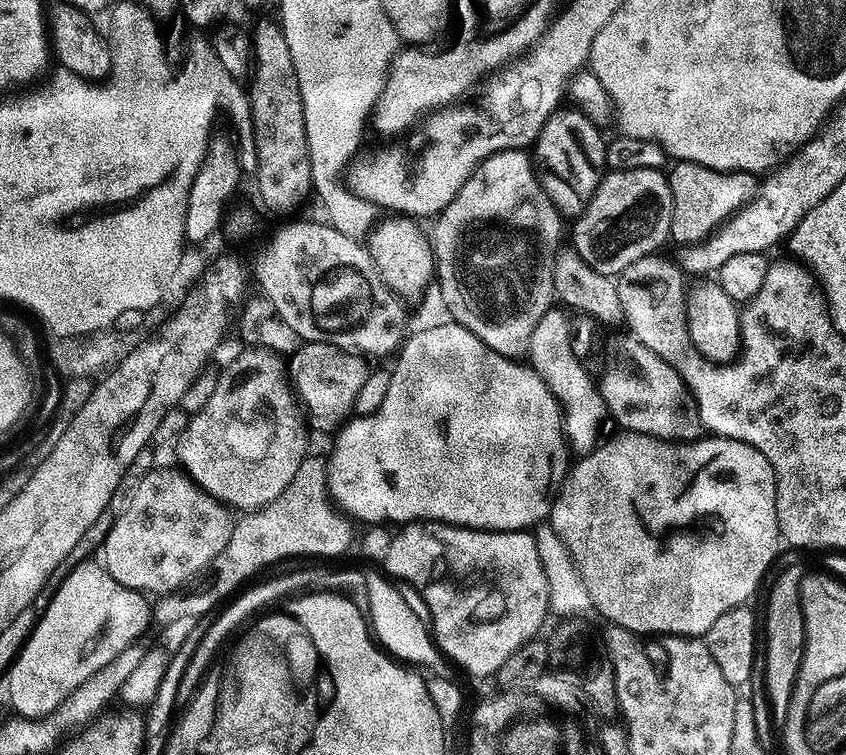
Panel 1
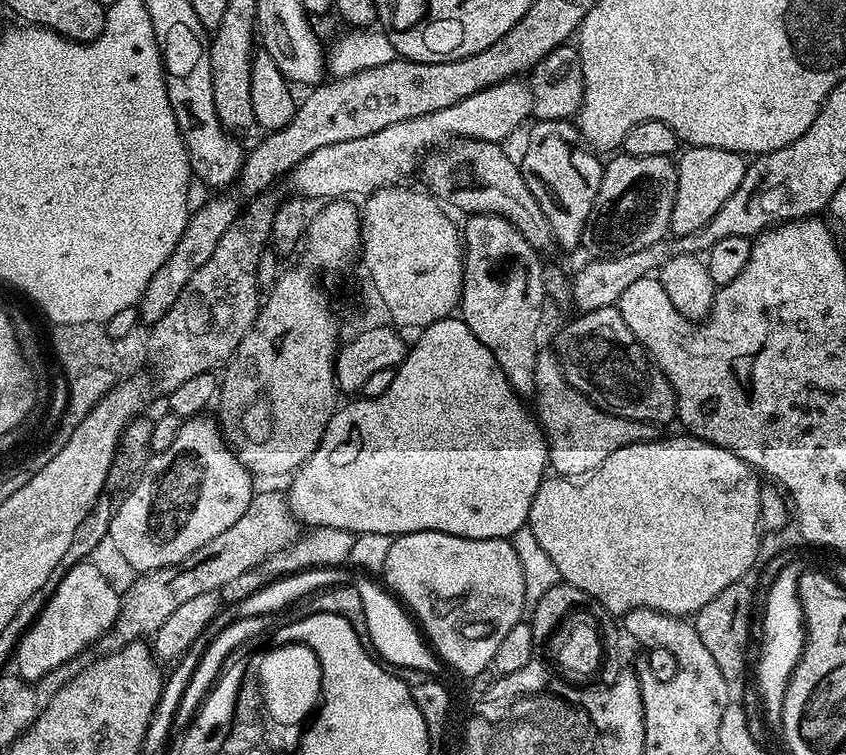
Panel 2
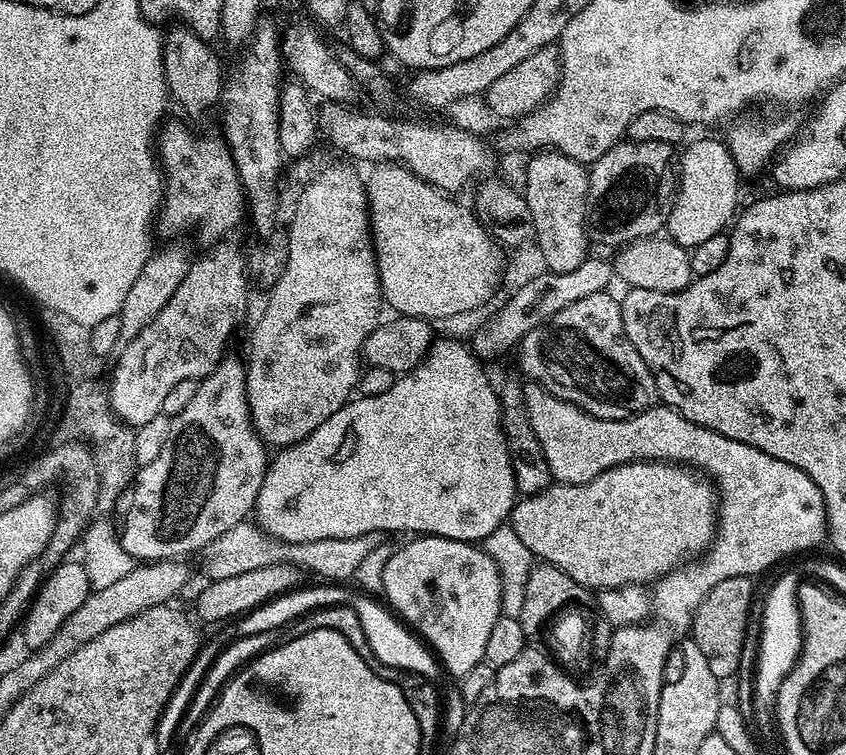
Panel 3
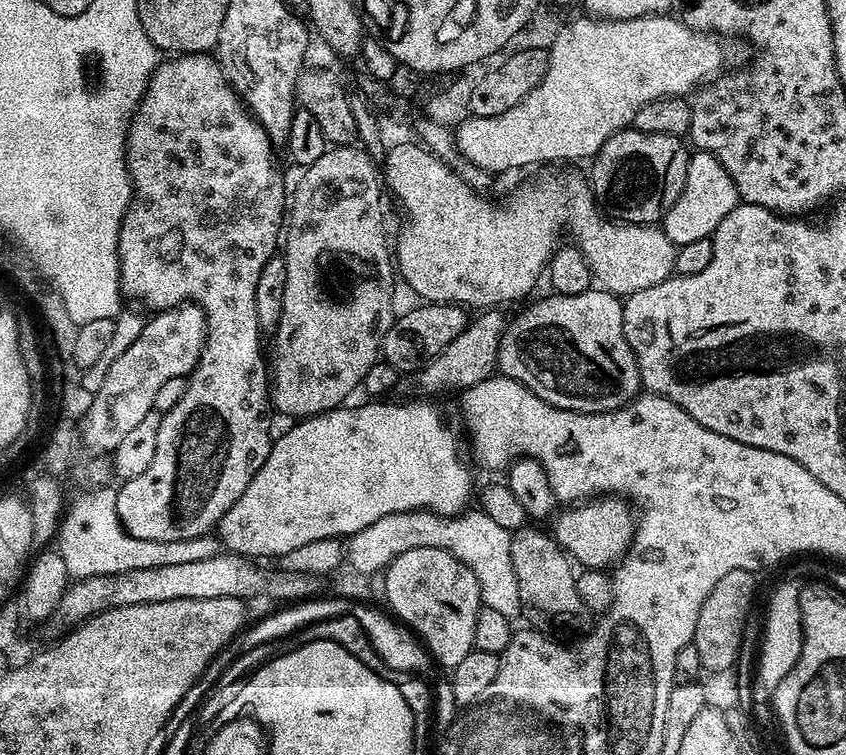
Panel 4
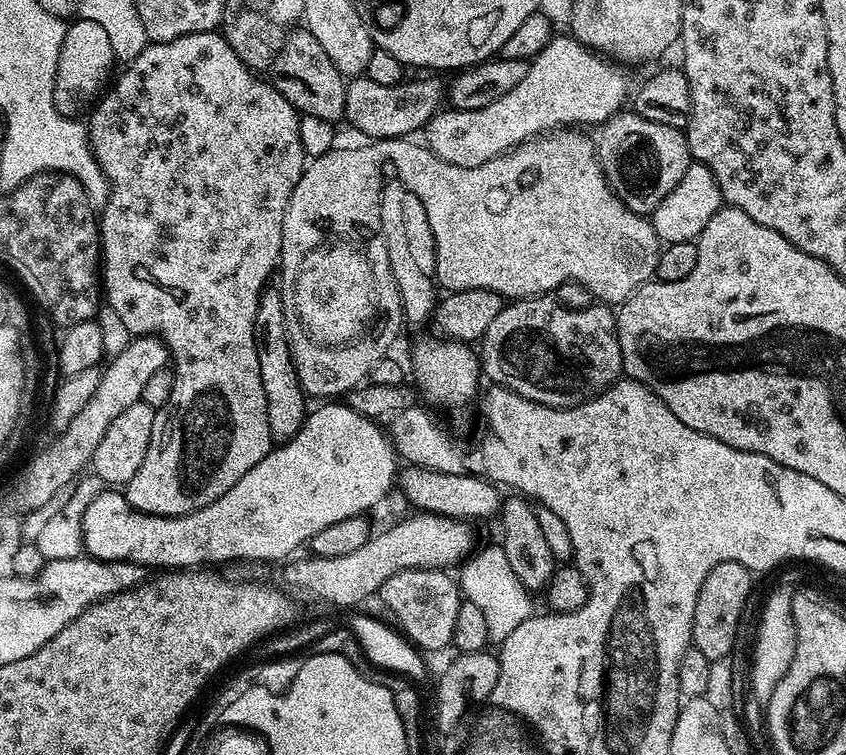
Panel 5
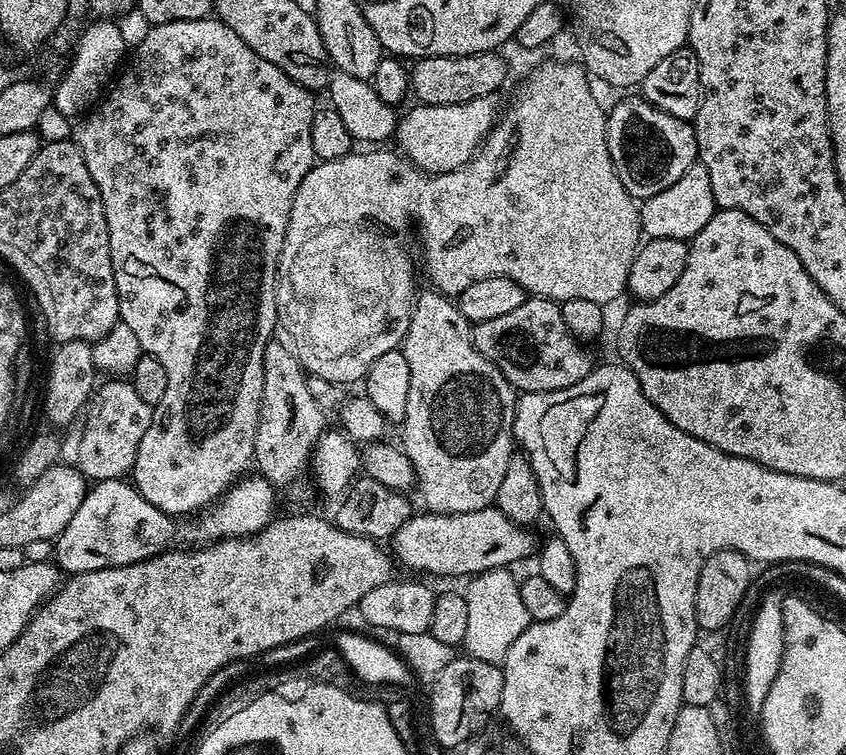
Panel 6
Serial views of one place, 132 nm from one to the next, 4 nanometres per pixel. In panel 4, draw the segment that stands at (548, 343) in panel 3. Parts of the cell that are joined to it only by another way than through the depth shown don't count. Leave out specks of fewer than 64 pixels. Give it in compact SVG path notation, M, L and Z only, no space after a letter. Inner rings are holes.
M589 290L573 296L548 294L545 300L530 305L513 320L509 319L500 336L496 367L503 375L538 394L538 398L571 412L609 412L636 399L642 388L636 356L626 342L621 297L603 290Z

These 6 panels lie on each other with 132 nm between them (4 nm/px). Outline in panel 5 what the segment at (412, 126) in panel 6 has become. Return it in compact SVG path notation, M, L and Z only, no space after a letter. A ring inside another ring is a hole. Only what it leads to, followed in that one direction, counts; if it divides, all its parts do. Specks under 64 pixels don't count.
M559 34L553 35L545 48L530 60L528 69L526 70L526 78L522 78L522 82L518 82L518 86L514 86L514 90L508 91L507 94L502 94L502 98L490 102L490 106L482 106L478 110L447 110L448 112L440 110L436 112L434 117L429 120L426 125L426 133L428 132L428 139L426 139L427 148L429 148L438 159L450 162L459 168L477 168L478 166L482 166L482 162L490 162L494 158L498 158L504 152L510 151L511 148L517 148L519 144L525 144L527 140L535 140L536 137L541 134L564 129L572 130L577 126L584 126L580 124L593 124L593 126L602 125L606 123L610 117L616 115L617 112L625 107L624 99L626 99L627 96L629 99L630 88L628 92L628 80L624 77L623 70L625 71L619 63L605 58L601 53L593 52L592 49L587 48L581 40L577 40L575 36L571 34L565 34L565 36L559 36Z

